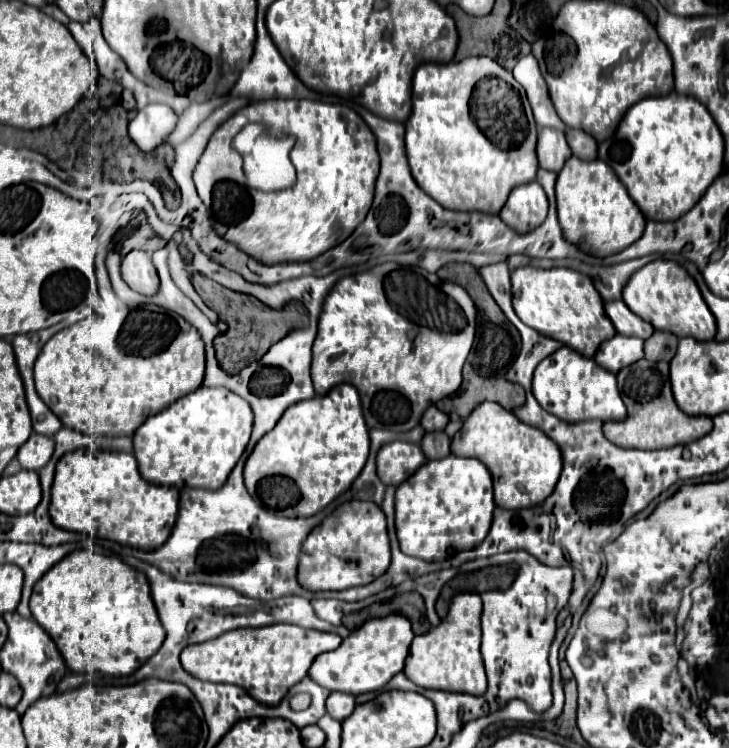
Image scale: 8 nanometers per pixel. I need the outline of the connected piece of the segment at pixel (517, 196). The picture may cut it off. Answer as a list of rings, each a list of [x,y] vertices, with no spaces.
[[[536,181],[516,187],[510,193],[504,209],[500,211],[500,219],[520,235],[540,227],[546,215],[548,199],[544,195],[544,189]]]

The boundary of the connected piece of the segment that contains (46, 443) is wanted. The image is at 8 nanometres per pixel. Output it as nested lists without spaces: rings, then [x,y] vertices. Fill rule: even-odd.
[[[32,433],[28,441],[18,449],[18,461],[22,469],[28,471],[40,471],[54,453],[54,441],[50,437],[40,437],[38,433]]]

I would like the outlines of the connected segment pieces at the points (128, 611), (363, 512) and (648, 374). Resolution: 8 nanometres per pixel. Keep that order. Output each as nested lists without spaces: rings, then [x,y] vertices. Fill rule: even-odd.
[[[80,549],[56,563],[36,585],[29,601],[32,617],[40,627],[52,637],[62,657],[66,657],[66,667],[72,673],[92,673],[100,671],[104,675],[130,675],[140,665],[144,665],[164,643],[164,627],[158,619],[150,583],[144,573],[138,573],[130,565],[118,561],[116,557],[104,557],[100,553]]]
[[[348,501],[310,531],[302,545],[298,581],[308,591],[342,591],[368,585],[390,565],[386,517],[372,501]]]
[[[636,361],[634,365],[622,369],[618,373],[618,385],[622,401],[628,409],[628,417],[624,421],[606,421],[604,423],[604,435],[620,447],[636,447],[636,449],[662,449],[672,445],[684,445],[690,441],[696,441],[712,431],[712,419],[710,417],[692,417],[678,409],[670,379],[668,379],[668,363],[652,363],[652,361]]]

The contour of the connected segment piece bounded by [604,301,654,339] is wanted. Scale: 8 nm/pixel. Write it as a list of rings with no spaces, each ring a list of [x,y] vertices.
[[[610,301],[610,303],[606,303],[604,309],[606,309],[606,315],[610,317],[610,321],[614,323],[614,327],[620,335],[648,339],[654,333],[654,327],[650,323],[646,323],[644,319],[640,319],[638,315],[634,315],[626,307],[624,301]]]

